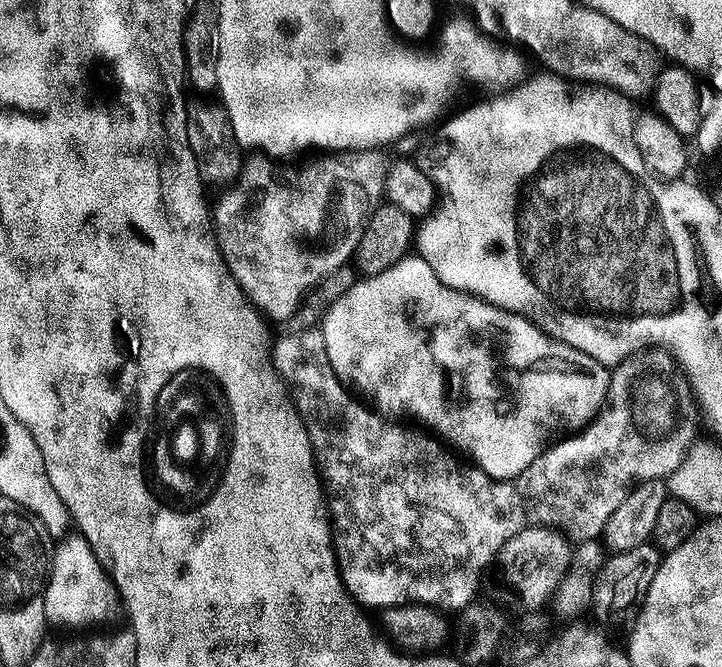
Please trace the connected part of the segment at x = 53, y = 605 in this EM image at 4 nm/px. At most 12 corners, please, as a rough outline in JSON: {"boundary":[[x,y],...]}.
{"boundary":[[83,536],[55,547],[45,621],[110,619],[116,587]]}

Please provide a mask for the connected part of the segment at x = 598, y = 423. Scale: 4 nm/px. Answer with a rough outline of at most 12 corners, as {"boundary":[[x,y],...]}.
{"boundary":[[323,331],[272,360],[368,610],[459,613],[527,524],[603,537],[671,476],[693,392],[607,406],[515,480],[463,472],[334,374]]}

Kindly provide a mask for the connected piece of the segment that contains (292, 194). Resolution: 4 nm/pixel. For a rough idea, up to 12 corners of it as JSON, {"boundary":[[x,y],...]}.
{"boundary":[[380,150],[295,184],[256,160],[214,206],[228,275],[287,322],[355,257]]}

